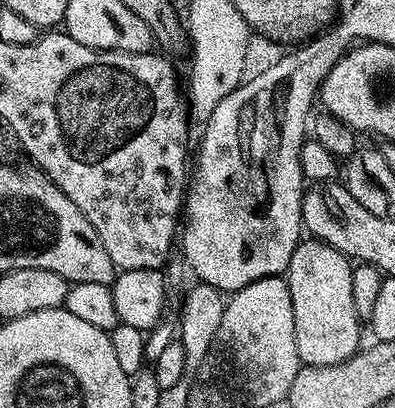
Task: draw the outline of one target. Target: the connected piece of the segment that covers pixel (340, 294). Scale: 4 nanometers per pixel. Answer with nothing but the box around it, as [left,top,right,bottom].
[286,239,361,365]

